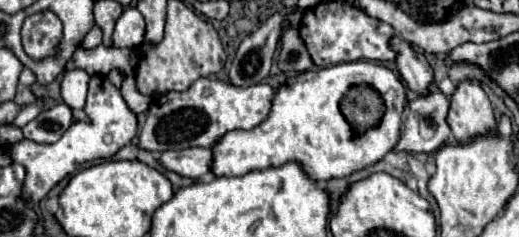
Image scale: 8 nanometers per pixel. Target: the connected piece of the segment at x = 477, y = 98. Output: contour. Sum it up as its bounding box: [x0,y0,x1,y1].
[449,82,497,144]

